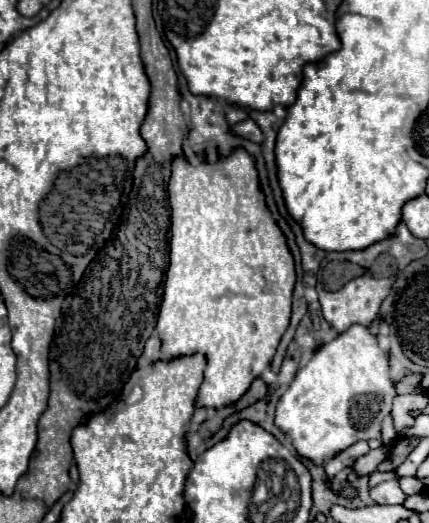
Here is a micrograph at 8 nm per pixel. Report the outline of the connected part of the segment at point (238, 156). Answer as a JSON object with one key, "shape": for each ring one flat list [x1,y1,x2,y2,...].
{"shape":[[242,146,216,162,204,158,198,166,186,156,176,156,172,162,168,196,172,208,170,266,156,324,156,332,162,340,162,356,170,360,184,354,204,354,208,364,196,404,222,408,236,402,250,388,252,380,264,372,288,328,296,282,294,256,288,248,286,234,266,206,254,158]]}

